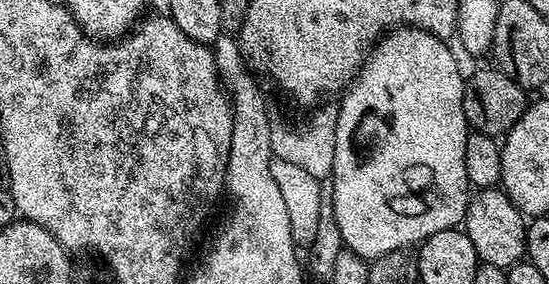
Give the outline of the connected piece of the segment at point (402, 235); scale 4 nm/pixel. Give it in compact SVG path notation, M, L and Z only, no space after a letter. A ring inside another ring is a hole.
M400 26L390 30L368 52L367 58L361 65L352 83L349 84L337 108L337 124L335 125L335 153L331 174L333 181L333 219L337 222L337 231L346 248L364 261L378 259L383 253L391 253L417 245L438 231L452 231L460 228L465 221L465 209L471 198L471 188L467 169L463 165L465 142L470 135L470 128L465 121L461 108L465 85L463 74L457 68L457 59L449 52L449 47L440 35L432 35L429 31L419 31L411 27Z

